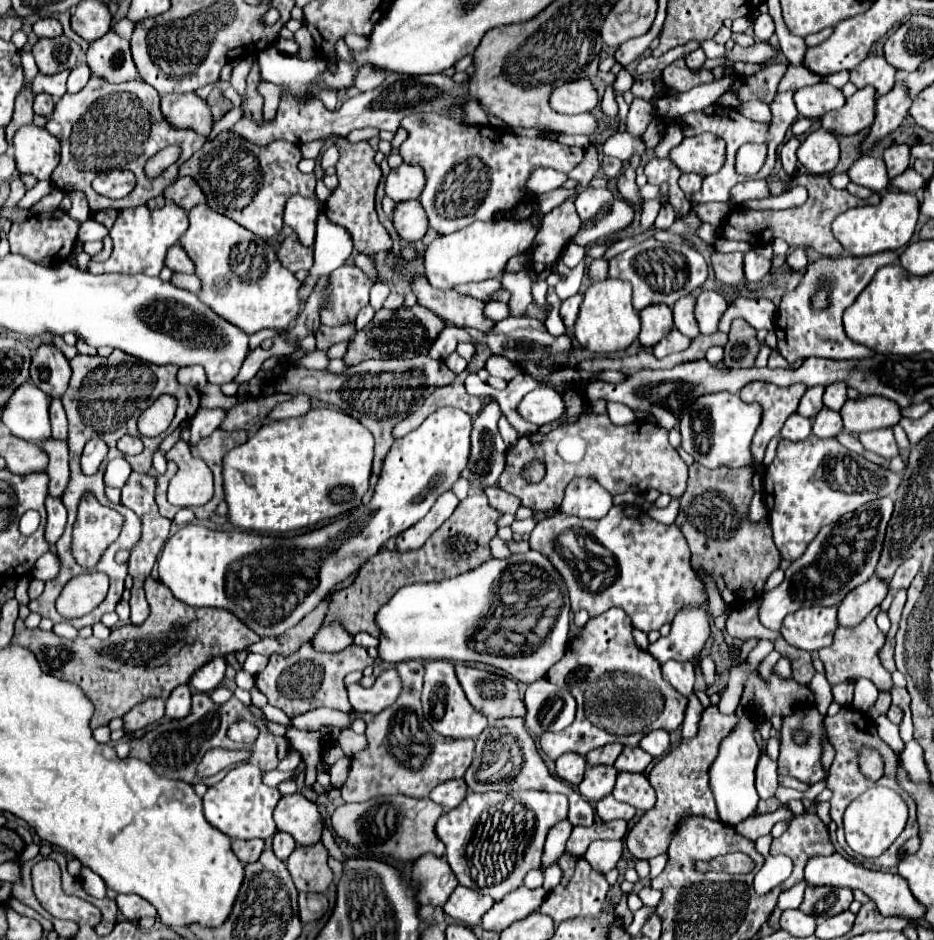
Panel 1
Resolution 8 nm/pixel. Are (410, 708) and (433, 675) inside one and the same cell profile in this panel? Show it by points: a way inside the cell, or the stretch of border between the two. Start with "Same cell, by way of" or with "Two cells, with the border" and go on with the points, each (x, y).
Two cells, with the border (423, 662), (424, 678), (421, 692), (423, 718), (426, 719), (436, 733), (443, 735), (445, 738), (475, 740)

